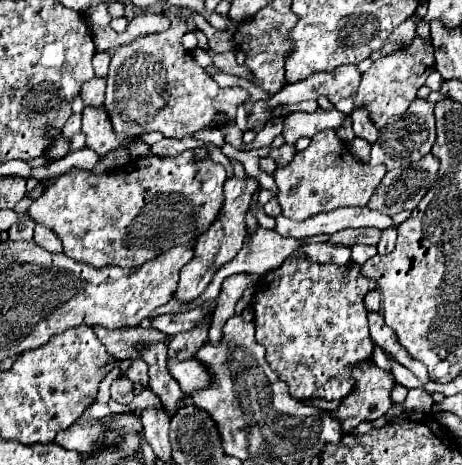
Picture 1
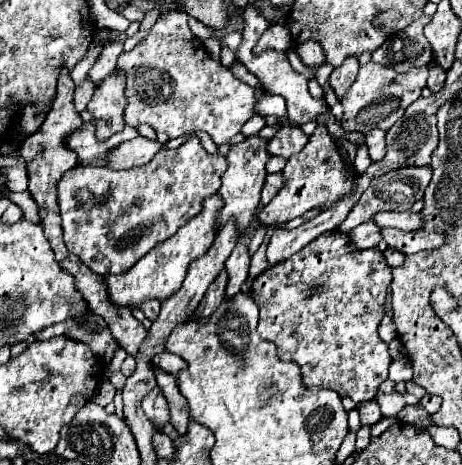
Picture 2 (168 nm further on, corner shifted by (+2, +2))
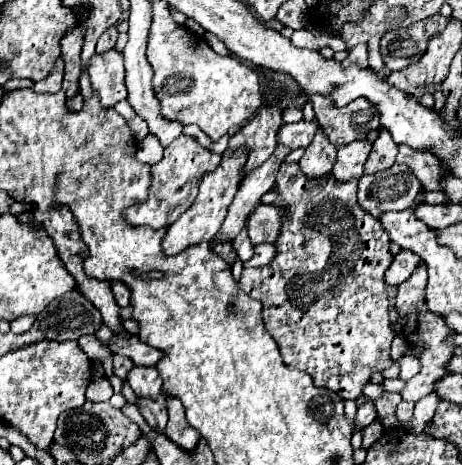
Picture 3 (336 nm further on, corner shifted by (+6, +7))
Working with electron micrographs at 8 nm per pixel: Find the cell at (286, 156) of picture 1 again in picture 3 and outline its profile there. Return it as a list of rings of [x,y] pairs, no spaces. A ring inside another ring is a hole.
[[[291,123],[291,125],[281,125],[277,131],[277,143],[285,145],[289,149],[299,149],[299,147],[309,147],[317,131],[317,123]]]

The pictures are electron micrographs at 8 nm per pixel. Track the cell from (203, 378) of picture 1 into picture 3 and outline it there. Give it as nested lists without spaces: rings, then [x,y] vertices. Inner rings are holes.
[[[115,335],[109,341],[109,349],[117,355],[129,357],[135,365],[145,365],[145,367],[155,367],[161,359],[163,353],[147,343],[143,343],[137,335]]]

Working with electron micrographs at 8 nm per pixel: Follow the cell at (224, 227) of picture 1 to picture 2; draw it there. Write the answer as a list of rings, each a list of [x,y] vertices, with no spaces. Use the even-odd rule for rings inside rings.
[[[249,136],[241,144],[231,146],[231,150],[227,154],[229,166],[227,166],[227,170],[225,170],[223,178],[221,178],[223,184],[219,188],[219,194],[225,200],[225,206],[221,210],[221,222],[219,222],[219,226],[225,226],[225,222],[229,218],[233,218],[233,216],[237,218],[237,228],[241,232],[251,224],[251,220],[255,216],[255,210],[259,206],[261,188],[263,188],[263,182],[265,182],[265,176],[267,176],[265,164],[271,158],[271,154],[267,152],[267,144],[269,144],[269,140],[263,140],[259,136]]]

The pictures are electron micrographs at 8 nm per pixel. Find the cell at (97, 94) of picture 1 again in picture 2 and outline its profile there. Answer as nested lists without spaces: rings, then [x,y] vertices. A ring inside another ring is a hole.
[[[107,42],[97,58],[97,62],[93,64],[93,68],[89,70],[89,76],[93,78],[93,82],[101,82],[101,78],[105,78],[109,72],[113,72],[119,54],[123,52],[123,44],[121,42]]]

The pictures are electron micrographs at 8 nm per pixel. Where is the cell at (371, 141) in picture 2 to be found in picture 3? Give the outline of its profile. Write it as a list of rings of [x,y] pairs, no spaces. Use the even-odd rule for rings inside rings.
[[[379,129],[379,135],[365,163],[365,173],[369,175],[369,173],[377,173],[391,167],[395,161],[395,155],[397,155],[397,143],[389,137],[387,129]]]

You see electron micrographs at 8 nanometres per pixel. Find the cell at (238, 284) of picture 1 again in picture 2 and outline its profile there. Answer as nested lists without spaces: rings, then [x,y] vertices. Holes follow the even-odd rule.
[[[239,242],[231,256],[227,258],[225,266],[229,272],[229,286],[227,286],[227,298],[235,296],[241,290],[241,284],[247,280],[249,274],[249,262],[251,262],[251,254],[249,254],[249,244],[247,242]]]

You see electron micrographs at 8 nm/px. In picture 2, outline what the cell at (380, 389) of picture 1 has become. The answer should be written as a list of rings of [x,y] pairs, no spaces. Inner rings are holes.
[[[375,400],[361,402],[357,410],[361,414],[361,424],[363,426],[371,426],[371,424],[375,424],[381,418],[381,410],[379,410],[379,404]]]

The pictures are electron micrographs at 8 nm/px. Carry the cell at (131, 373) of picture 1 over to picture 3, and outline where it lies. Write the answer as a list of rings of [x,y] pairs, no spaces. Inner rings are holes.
[[[115,355],[115,357],[113,357],[113,373],[115,373],[119,379],[125,381],[129,369],[133,369],[133,361],[129,361],[129,357],[121,357],[121,355]]]

